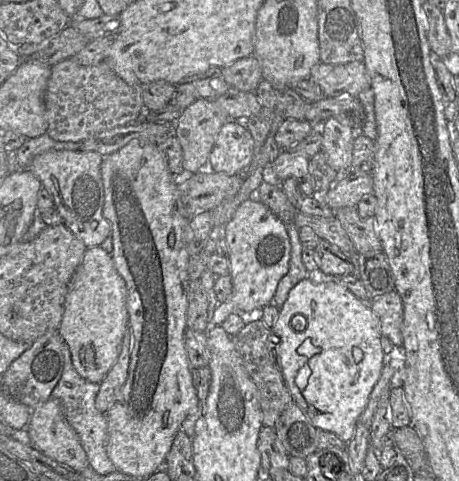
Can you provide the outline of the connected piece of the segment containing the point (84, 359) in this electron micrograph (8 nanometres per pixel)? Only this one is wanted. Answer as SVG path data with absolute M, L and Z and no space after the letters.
M100 246L87 248L82 262L68 284L64 313L58 326L58 332L70 350L72 362L78 374L89 382L101 384L118 359L124 335L129 328L127 287L114 266L111 254Z

